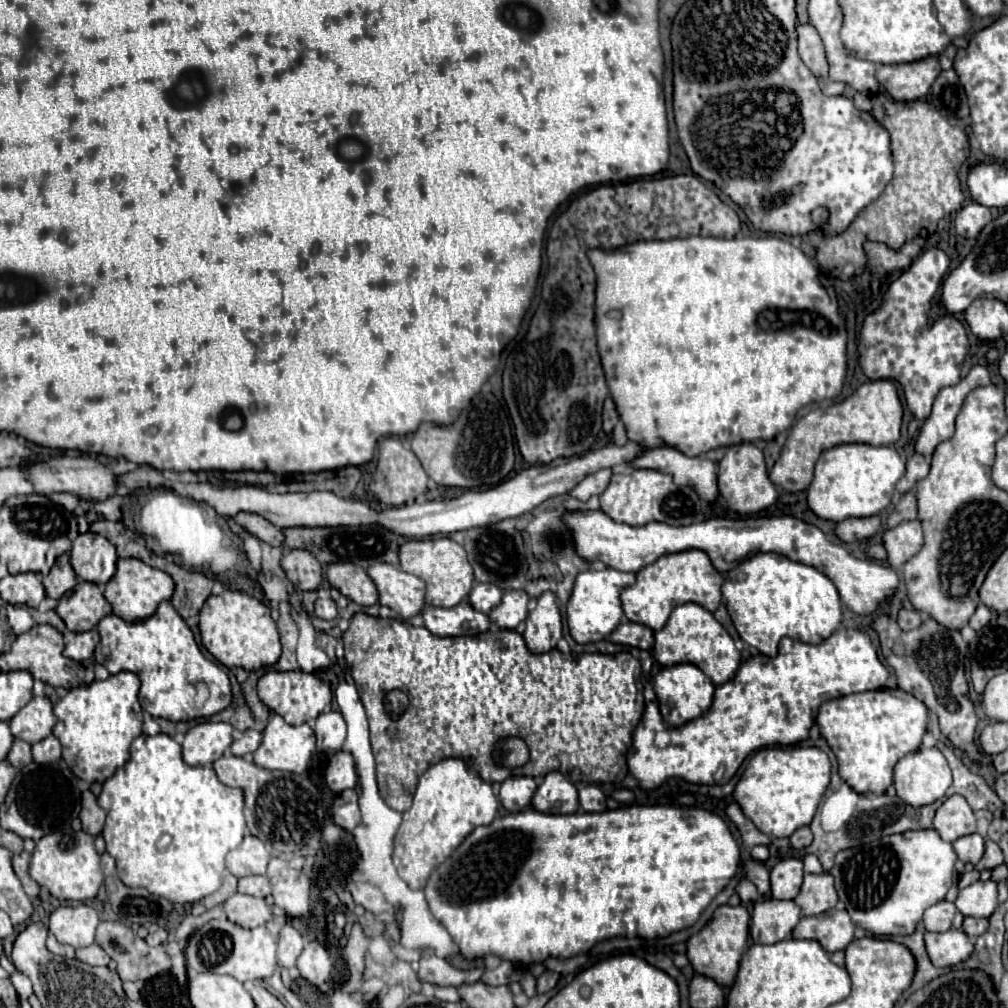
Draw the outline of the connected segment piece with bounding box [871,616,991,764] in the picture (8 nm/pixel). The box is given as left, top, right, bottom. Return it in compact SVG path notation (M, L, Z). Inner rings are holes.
M879 616L871 622L881 642L881 652L885 662L893 668L897 676L897 686L913 696L917 696L931 712L939 716L939 726L943 736L959 750L967 754L971 762L989 764L991 756L981 752L975 742L975 702L969 696L969 684L965 680L965 654L967 642L961 638L959 630L949 630L941 626L931 616L923 618L923 624L915 630L901 630L897 620L891 616Z

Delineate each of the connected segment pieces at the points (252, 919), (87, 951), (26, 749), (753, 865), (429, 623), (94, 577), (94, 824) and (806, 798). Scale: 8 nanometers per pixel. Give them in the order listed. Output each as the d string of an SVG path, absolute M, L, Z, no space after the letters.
M235 894L225 900L225 914L231 922L243 928L257 928L273 918L273 912L265 900L249 894Z
M91 944L87 948L77 948L77 958L91 966L107 966L111 960L99 944Z
M15 740L11 750L9 750L9 756L7 760L17 768L21 770L25 764L29 764L33 758L31 758L31 744L23 742L23 740Z
M749 860L743 864L743 874L757 886L761 896L769 896L769 870L755 860Z
M467 600L453 608L423 608L425 628L435 636L473 636L491 628L491 620L485 612L475 610Z
M85 532L73 542L71 564L81 580L107 584L117 570L117 550L107 538Z
M85 790L81 796L81 814L79 814L83 822L83 830L97 836L103 830L105 816L107 812L97 804L97 798L89 790Z
M761 748L755 752L735 786L733 798L745 816L767 836L787 838L797 828L811 824L815 810L829 786L831 762L821 748Z

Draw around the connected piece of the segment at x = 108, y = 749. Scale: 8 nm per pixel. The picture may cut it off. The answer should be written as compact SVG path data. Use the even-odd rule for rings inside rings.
M119 672L109 676L107 680L93 680L91 684L71 688L57 704L55 704L55 716L57 724L53 728L53 734L61 740L63 746L63 760L71 768L71 772L85 780L85 782L105 782L125 760L129 760L129 746L131 742L141 734L141 704L139 704L139 678L133 672Z

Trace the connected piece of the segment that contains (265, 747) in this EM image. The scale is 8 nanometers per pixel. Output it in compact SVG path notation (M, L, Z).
M279 714L269 718L263 742L253 752L253 762L261 768L303 774L315 754L315 734L309 724L291 726Z

